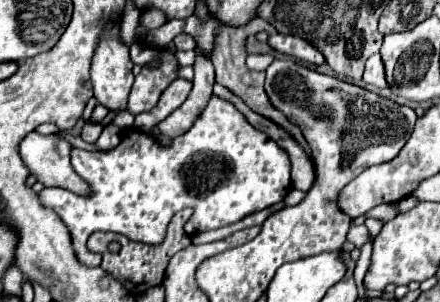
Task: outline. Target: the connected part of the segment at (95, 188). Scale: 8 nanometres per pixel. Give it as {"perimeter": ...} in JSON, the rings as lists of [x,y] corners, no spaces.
{"perimeter":[[[216,94],[210,96],[192,128],[170,140],[170,144],[162,144],[156,136],[136,126],[122,128],[120,138],[120,144],[112,150],[86,152],[72,148],[72,166],[90,188],[86,196],[50,186],[38,192],[40,202],[52,208],[66,224],[74,252],[86,266],[98,266],[102,260],[100,254],[92,254],[86,248],[88,236],[98,230],[158,244],[164,238],[166,224],[182,208],[194,210],[186,224],[186,232],[194,236],[264,210],[284,200],[292,190],[288,154],[266,138],[262,130],[250,126],[232,102]]]}

